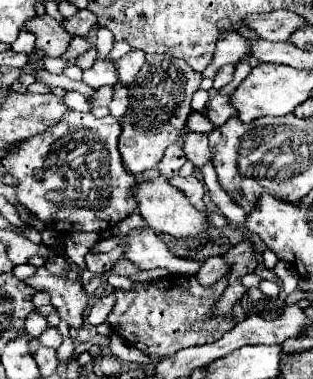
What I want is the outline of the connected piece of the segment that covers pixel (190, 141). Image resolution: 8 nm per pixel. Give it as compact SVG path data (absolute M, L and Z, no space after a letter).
M185 133L185 155L195 167L203 167L207 161L213 159L213 153L209 149L209 139L205 133Z

